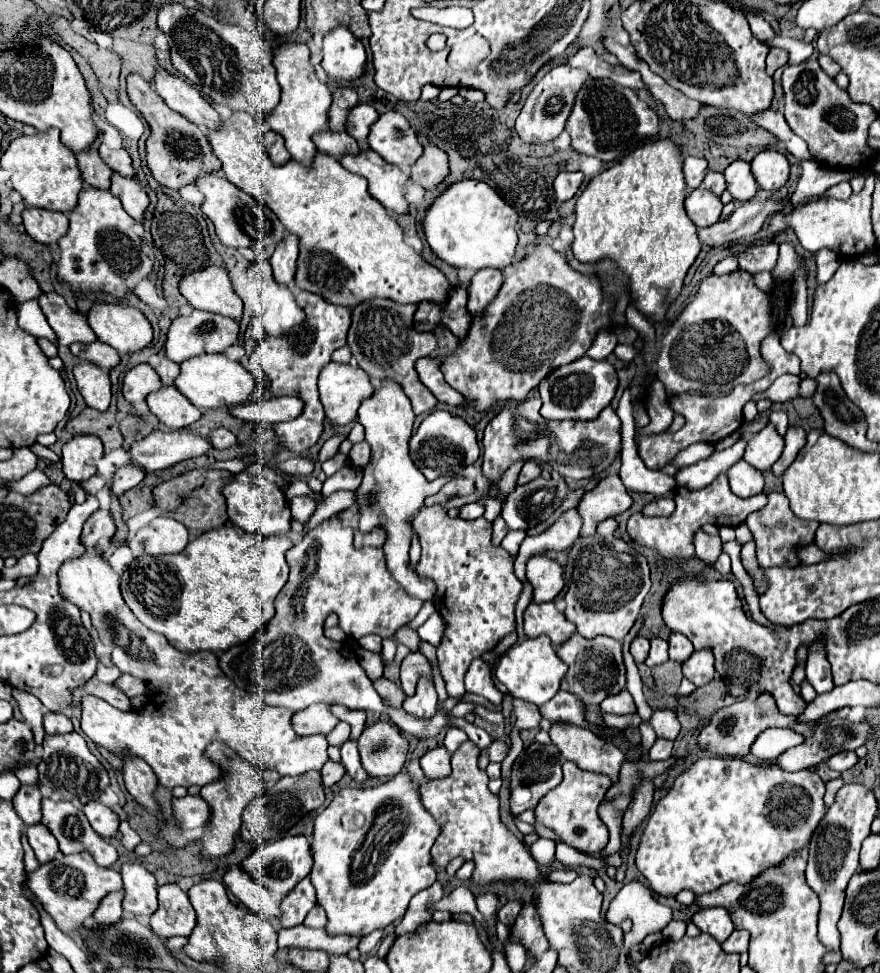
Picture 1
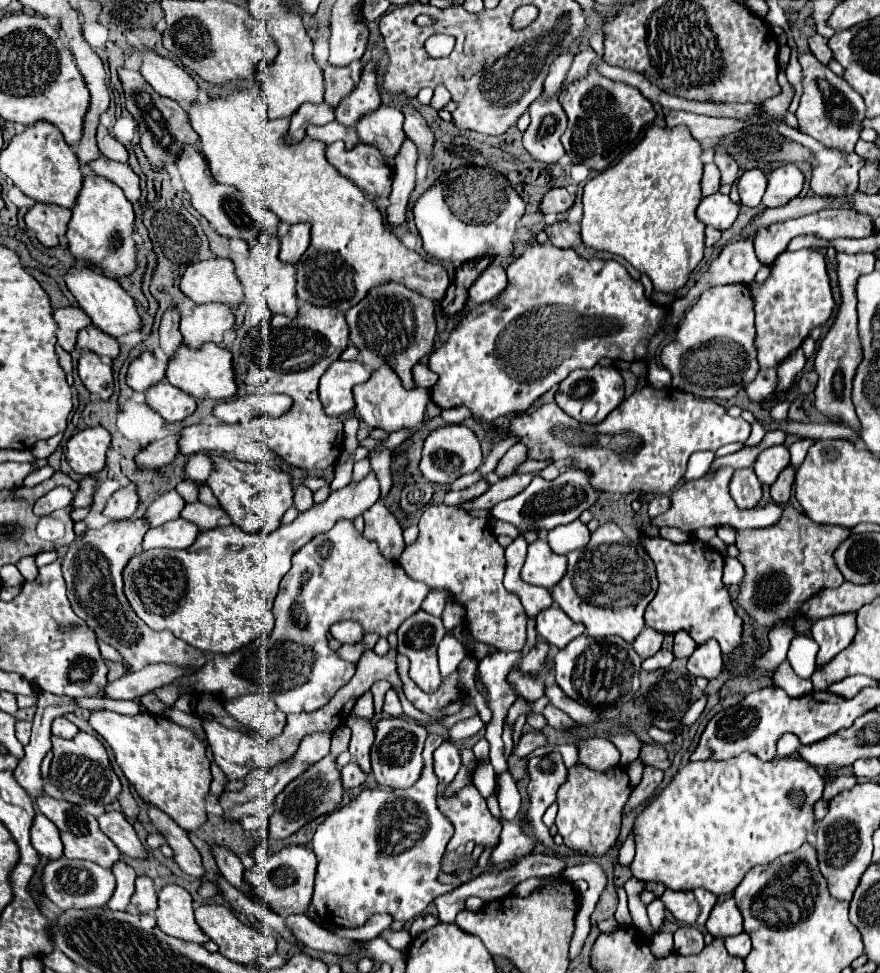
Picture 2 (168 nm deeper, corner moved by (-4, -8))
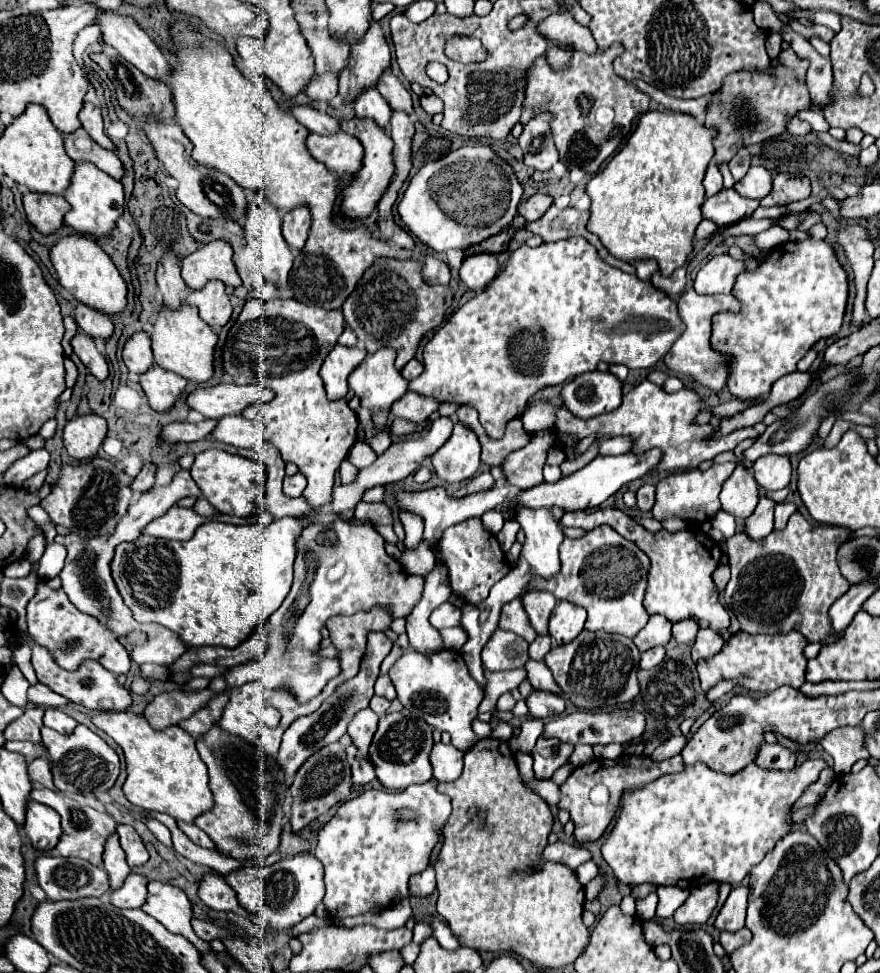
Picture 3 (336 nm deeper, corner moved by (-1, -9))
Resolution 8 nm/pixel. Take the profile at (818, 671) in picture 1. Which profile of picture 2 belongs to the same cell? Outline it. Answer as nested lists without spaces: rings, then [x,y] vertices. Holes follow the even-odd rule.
[[[856,612],[826,616],[814,622],[812,638],[818,642],[820,652],[816,664],[826,664],[840,650],[844,650],[856,636]]]

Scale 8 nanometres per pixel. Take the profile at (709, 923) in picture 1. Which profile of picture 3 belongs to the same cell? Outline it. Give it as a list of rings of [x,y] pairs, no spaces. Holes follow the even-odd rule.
[[[743,885],[731,889],[725,905],[721,907],[721,911],[715,919],[715,927],[719,931],[739,931],[745,925],[747,895],[749,895],[749,889]]]

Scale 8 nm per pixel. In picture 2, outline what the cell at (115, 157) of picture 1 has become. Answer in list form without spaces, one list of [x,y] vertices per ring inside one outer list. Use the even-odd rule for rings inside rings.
[[[98,124],[96,142],[98,142],[98,148],[100,148],[100,152],[102,152],[104,156],[108,156],[108,158],[112,158],[112,160],[128,162],[128,152],[126,152],[124,144],[120,144],[116,138],[112,138],[102,124]]]

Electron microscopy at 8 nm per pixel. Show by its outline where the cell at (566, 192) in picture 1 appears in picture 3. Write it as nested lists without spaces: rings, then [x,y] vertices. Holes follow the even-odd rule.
[[[533,195],[531,199],[523,201],[519,205],[519,213],[527,219],[527,221],[537,221],[545,215],[545,211],[553,205],[553,197],[549,195]]]

